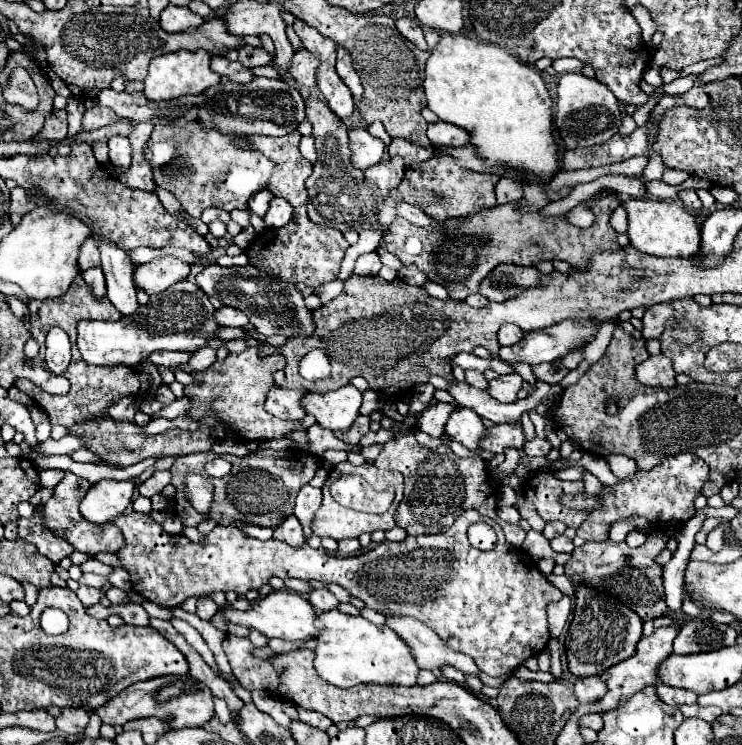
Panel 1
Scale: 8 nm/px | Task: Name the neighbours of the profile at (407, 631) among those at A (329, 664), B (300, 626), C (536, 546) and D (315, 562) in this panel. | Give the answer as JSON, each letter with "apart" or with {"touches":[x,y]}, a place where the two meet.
{"A":{"touches":[405,644]},"B":"apart","C":"apart","D":{"touches":[438,636]}}

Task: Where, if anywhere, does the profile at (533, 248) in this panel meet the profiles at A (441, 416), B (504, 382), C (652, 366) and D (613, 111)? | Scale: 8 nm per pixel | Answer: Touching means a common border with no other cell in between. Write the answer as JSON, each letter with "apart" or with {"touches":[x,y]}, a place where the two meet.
{"A":"apart","B":"apart","C":"apart","D":"apart"}

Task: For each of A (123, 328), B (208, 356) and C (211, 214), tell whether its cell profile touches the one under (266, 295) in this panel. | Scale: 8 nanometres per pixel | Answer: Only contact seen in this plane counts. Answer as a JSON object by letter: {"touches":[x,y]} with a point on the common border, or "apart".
{"A":{"touches":[202,289]},"B":"apart","C":"apart"}

